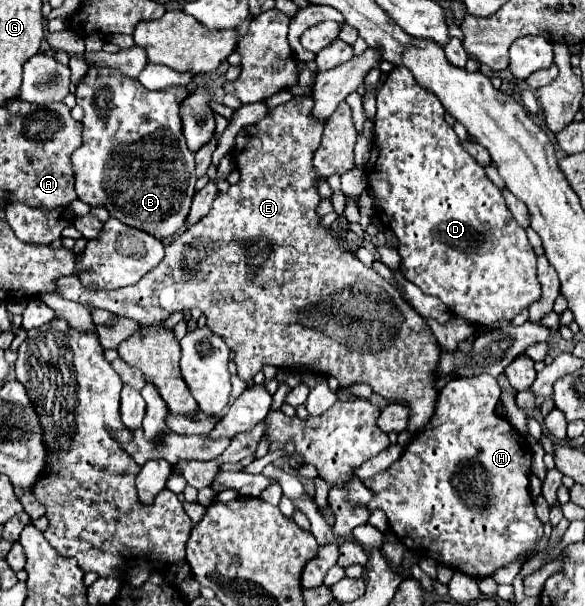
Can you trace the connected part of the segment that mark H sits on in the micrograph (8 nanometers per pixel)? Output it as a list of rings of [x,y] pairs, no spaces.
[[[489,374],[449,380],[439,392],[431,420],[411,436],[401,458],[393,462],[389,470],[363,480],[373,492],[367,510],[383,510],[391,532],[411,554],[431,558],[477,580],[515,562],[521,552],[531,550],[543,536],[543,526],[529,494],[533,454],[527,440],[497,414],[495,406],[499,396],[501,388]]]

